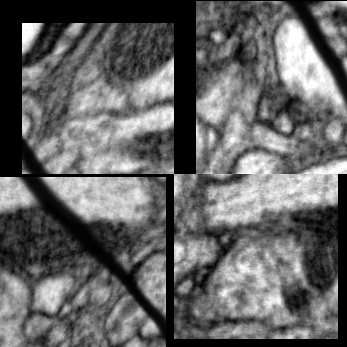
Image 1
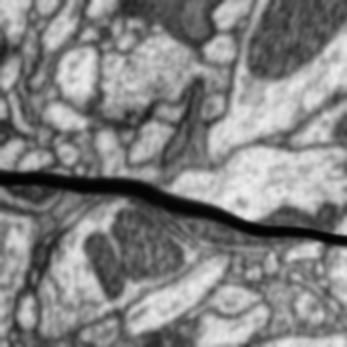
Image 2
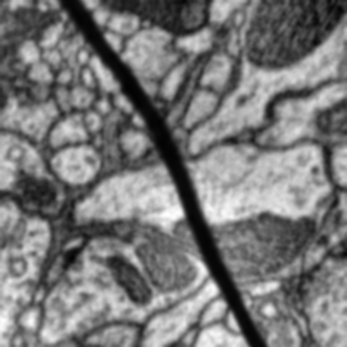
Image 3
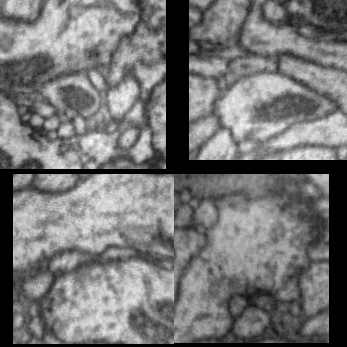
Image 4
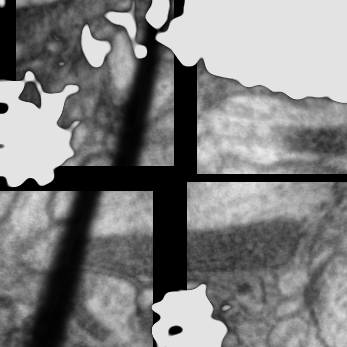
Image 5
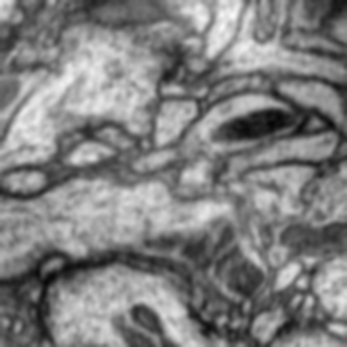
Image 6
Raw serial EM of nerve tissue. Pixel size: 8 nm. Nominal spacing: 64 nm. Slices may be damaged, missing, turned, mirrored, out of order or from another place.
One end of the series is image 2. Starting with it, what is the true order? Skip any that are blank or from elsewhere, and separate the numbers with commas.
2, 3, 1, 5, 4, 6

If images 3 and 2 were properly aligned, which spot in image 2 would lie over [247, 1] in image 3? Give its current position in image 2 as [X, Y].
[251, 8]

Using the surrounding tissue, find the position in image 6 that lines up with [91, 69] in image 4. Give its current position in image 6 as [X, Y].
[263, 246]

